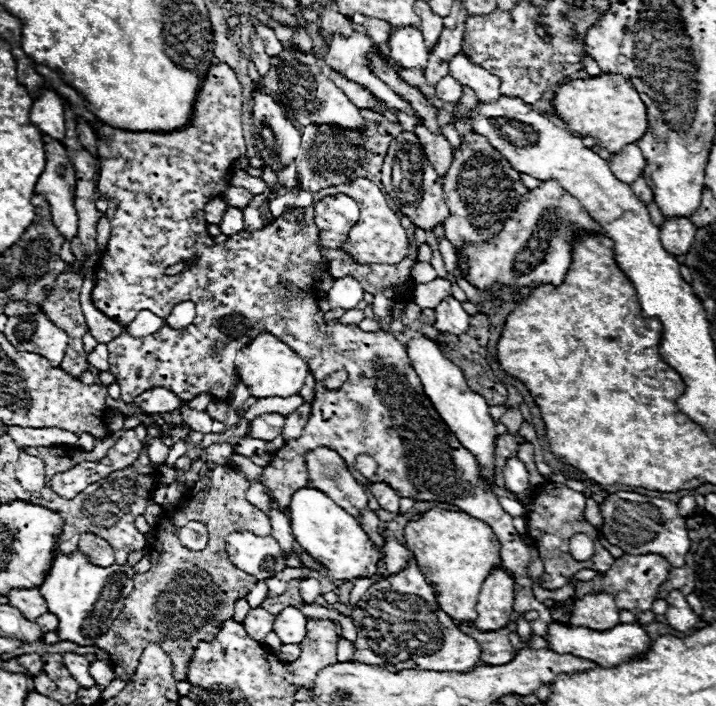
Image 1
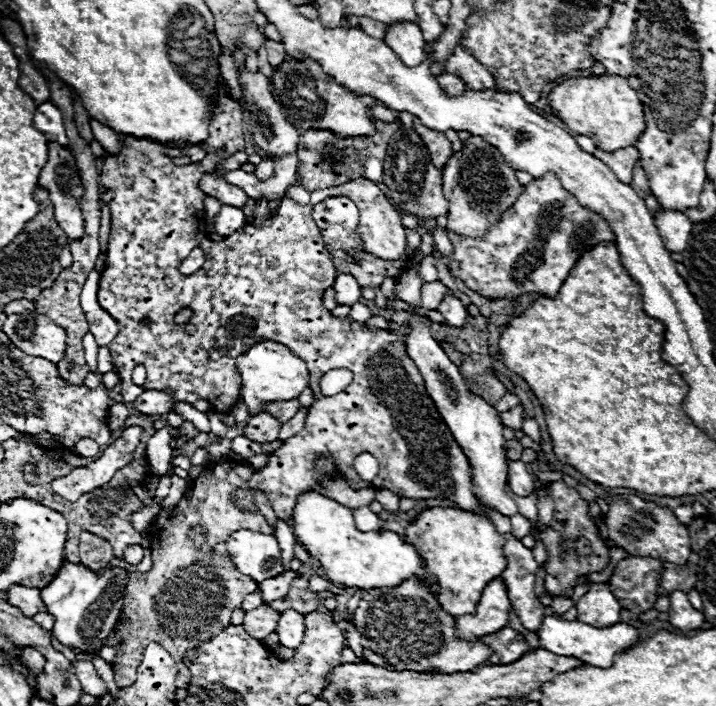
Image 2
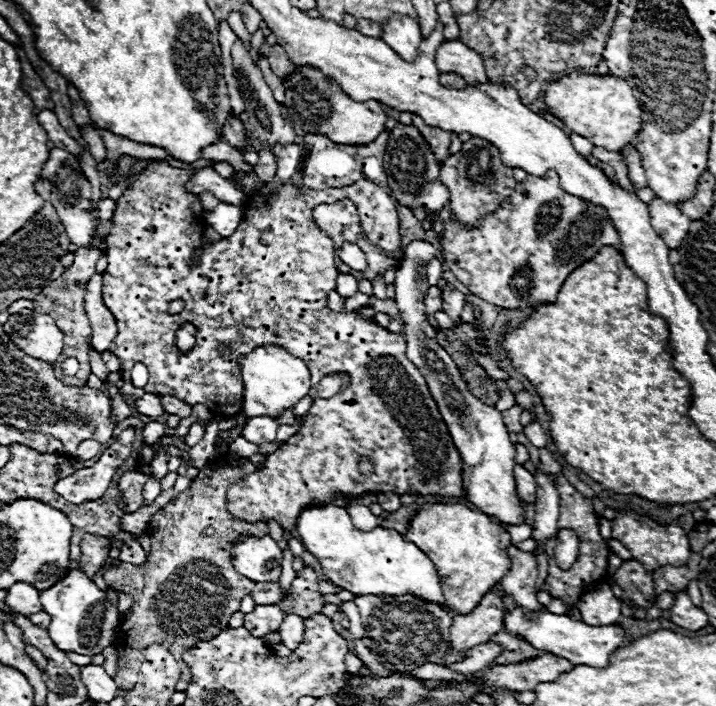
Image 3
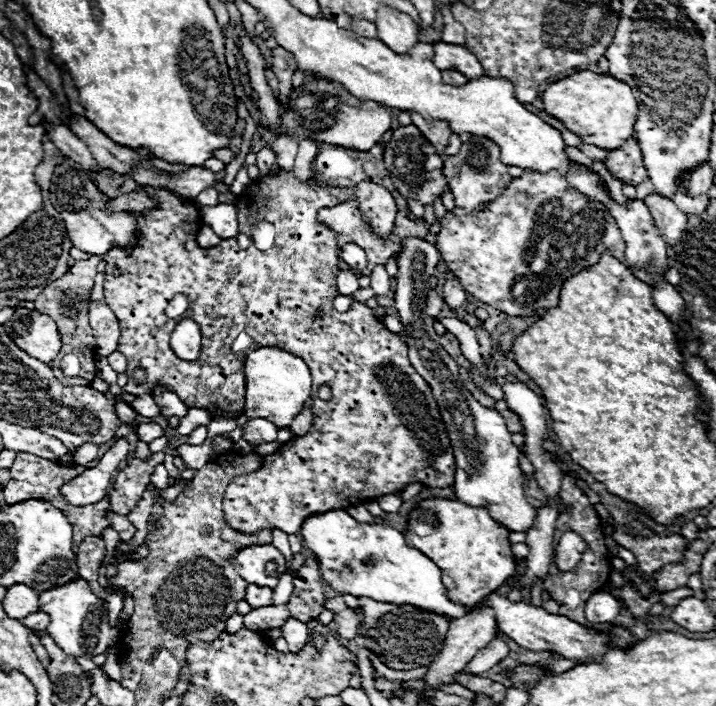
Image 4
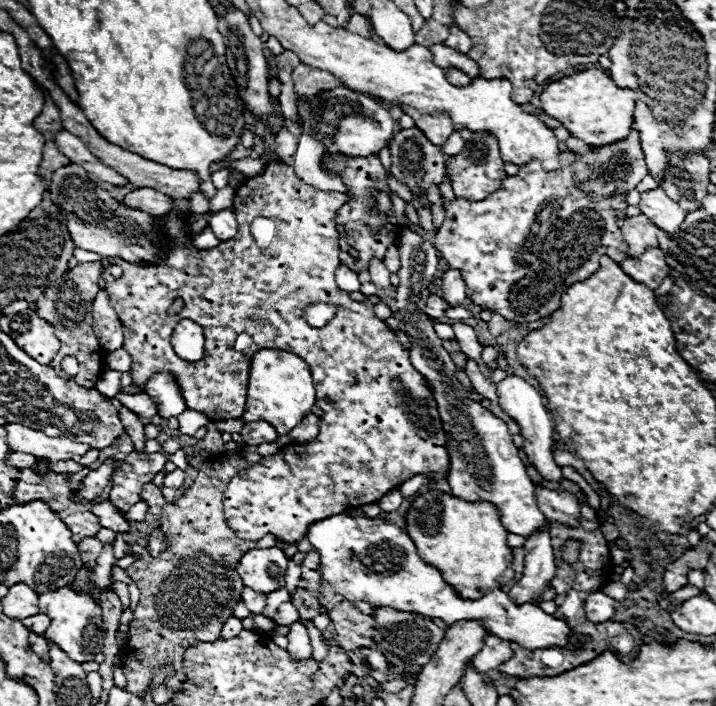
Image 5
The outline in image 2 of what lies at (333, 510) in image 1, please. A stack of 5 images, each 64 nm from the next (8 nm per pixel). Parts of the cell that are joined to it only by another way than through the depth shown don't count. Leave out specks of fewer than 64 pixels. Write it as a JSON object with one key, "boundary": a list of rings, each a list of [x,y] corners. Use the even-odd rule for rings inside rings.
{"boundary":[[[304,492],[298,496],[292,514],[292,528],[298,544],[302,544],[308,554],[322,564],[326,578],[334,584],[370,590],[396,586],[412,574],[424,578],[418,552],[396,532],[360,532],[354,524],[352,510],[318,492]]]}

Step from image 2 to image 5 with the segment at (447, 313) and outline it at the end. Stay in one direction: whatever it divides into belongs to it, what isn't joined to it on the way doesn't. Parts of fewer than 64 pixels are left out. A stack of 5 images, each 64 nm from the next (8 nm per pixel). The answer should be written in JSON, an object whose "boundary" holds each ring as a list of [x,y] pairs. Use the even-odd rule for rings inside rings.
{"boundary":[[[448,268],[442,276],[442,298],[450,304],[450,306],[460,306],[468,300],[466,296],[466,284],[460,276],[458,270]]]}

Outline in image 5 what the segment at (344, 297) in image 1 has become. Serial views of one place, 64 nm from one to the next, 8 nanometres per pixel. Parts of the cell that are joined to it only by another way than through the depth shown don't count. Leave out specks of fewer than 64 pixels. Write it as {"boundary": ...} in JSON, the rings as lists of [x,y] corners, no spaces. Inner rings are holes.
{"boundary":[[[340,266],[336,270],[336,284],[340,286],[340,290],[344,292],[358,292],[360,290],[360,282],[358,282],[358,274],[348,270],[346,266]]]}

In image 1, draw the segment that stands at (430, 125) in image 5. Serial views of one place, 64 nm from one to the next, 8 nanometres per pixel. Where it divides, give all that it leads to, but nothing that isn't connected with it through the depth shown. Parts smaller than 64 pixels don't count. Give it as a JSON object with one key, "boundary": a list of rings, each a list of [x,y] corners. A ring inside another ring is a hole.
{"boundary":[[[422,124],[416,126],[414,134],[420,138],[420,144],[424,146],[424,154],[428,154],[428,160],[432,162],[432,168],[442,178],[448,172],[448,166],[452,164],[452,158],[454,158],[452,146],[448,144],[448,140],[442,134],[432,134]]]}

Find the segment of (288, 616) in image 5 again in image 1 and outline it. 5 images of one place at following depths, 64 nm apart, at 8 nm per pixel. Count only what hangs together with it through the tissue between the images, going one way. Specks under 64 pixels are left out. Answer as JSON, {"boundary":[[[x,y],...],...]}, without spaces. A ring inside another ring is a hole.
{"boundary":[[[252,608],[246,616],[246,620],[242,622],[244,628],[248,630],[248,636],[256,642],[262,642],[266,634],[272,632],[272,624],[274,624],[274,616],[268,614],[262,608]]]}

